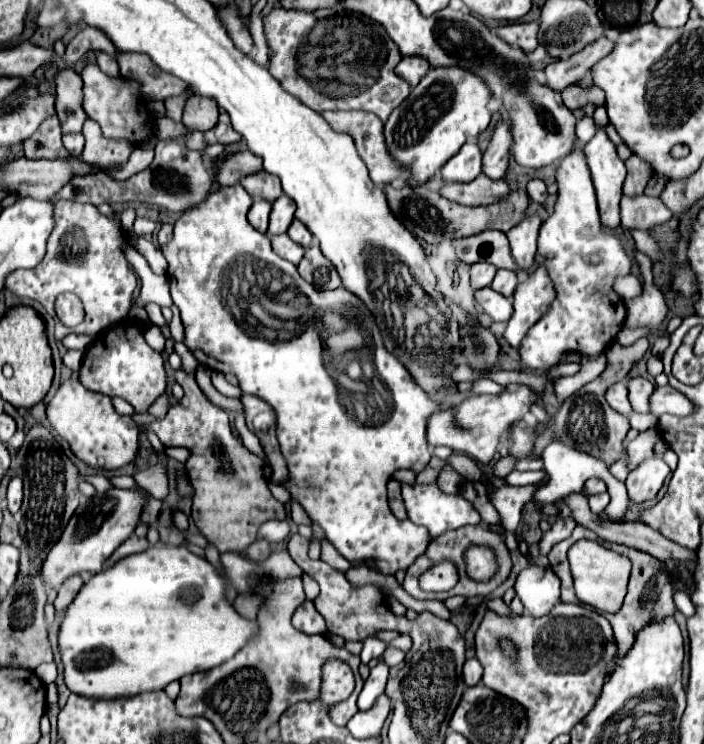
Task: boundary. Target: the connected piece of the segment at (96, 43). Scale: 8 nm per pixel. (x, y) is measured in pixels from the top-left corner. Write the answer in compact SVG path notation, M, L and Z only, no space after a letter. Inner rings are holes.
M83 28L67 44L67 52L61 60L65 64L75 64L87 50L103 50L115 58L115 46L111 44L111 40L107 40L107 36L103 36L103 32L99 32L97 28Z

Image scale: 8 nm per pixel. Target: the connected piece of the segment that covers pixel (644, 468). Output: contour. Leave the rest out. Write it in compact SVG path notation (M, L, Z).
M649 458L645 460L637 470L633 470L627 480L627 492L629 492L629 500L635 504L653 500L657 496L657 492L663 486L663 480L669 476L669 466L661 460L661 458Z

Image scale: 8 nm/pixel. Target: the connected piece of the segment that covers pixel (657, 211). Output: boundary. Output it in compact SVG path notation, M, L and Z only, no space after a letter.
M623 196L620 202L621 225L626 229L649 230L671 218L669 208L653 196Z

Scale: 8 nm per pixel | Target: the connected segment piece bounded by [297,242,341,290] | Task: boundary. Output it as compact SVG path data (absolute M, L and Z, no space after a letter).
M313 242L305 250L305 256L303 256L303 260L299 262L297 268L299 268L299 274L309 284L313 284L317 290L335 290L335 288L341 286L339 274L335 272L333 264L321 254L317 242Z

